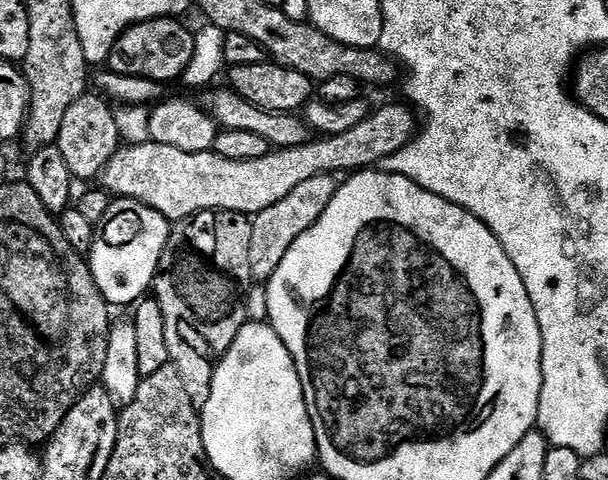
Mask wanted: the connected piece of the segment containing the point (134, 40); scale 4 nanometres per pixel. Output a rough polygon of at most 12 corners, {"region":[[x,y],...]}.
{"region":[[179,19],[131,24],[107,67],[147,80],[179,81],[196,36]]}

